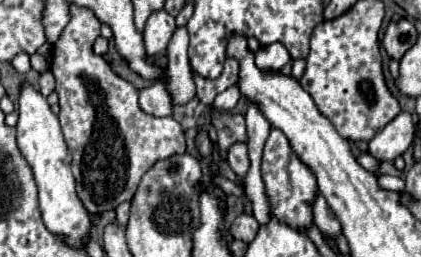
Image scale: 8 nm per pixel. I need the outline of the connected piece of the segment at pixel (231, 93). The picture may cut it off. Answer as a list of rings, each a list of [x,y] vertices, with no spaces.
[[[235,85],[235,87],[227,87],[223,93],[219,93],[219,95],[215,97],[213,107],[215,107],[215,109],[221,109],[221,111],[229,111],[229,109],[233,109],[233,107],[237,105],[239,97],[241,97],[239,85]]]

